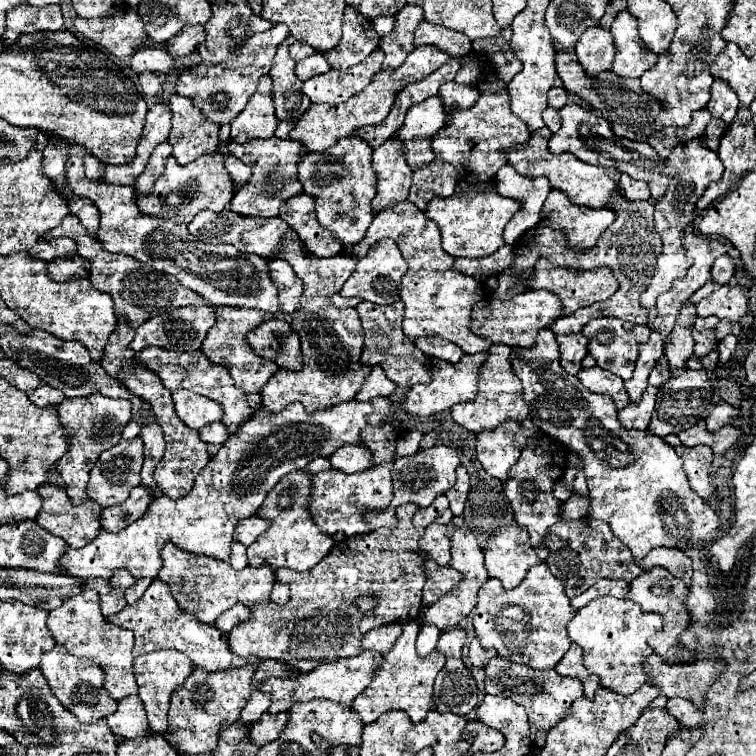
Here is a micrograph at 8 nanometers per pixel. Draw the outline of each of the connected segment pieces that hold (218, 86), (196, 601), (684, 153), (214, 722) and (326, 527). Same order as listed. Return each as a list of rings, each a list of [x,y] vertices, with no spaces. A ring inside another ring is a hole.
[[[274,25],[270,31],[264,33],[256,33],[252,35],[240,49],[232,49],[232,53],[236,55],[236,59],[228,59],[226,63],[204,63],[200,61],[198,65],[184,69],[178,75],[178,83],[176,83],[176,91],[188,99],[192,99],[192,103],[196,107],[202,109],[202,113],[212,119],[218,125],[230,123],[236,115],[240,115],[240,111],[246,107],[248,97],[256,91],[258,79],[262,75],[266,75],[272,67],[272,59],[276,55],[276,49],[282,41],[286,41],[290,35],[286,25]],[[218,93],[226,93],[226,101],[218,103],[216,95]]]
[[[166,543],[162,549],[164,565],[158,573],[158,579],[168,583],[172,595],[176,597],[182,611],[196,615],[202,623],[214,623],[214,619],[230,609],[236,603],[252,605],[252,603],[268,603],[268,595],[274,585],[274,575],[268,565],[262,567],[244,567],[242,571],[236,571],[230,563],[216,561],[212,557],[192,555],[178,551],[172,543]]]
[[[692,139],[692,141],[686,141],[678,147],[674,147],[670,157],[664,163],[662,175],[670,177],[670,187],[664,193],[664,197],[654,203],[654,229],[658,231],[658,235],[662,239],[662,253],[656,259],[656,269],[654,269],[654,275],[652,275],[648,287],[640,295],[640,303],[648,311],[650,329],[652,329],[654,317],[658,315],[656,297],[664,291],[670,291],[672,283],[676,279],[684,279],[686,271],[692,267],[692,261],[686,257],[686,249],[682,245],[682,231],[694,219],[696,201],[704,195],[704,191],[710,187],[710,183],[718,183],[722,179],[722,173],[724,173],[724,165],[720,163],[720,157],[714,151],[710,151],[708,147],[702,147],[700,139]]]
[[[256,661],[226,671],[200,671],[200,667],[196,667],[188,675],[184,685],[172,693],[168,711],[168,729],[164,733],[164,739],[176,751],[186,755],[198,755],[216,749],[222,723],[226,721],[234,723],[240,717],[244,703],[248,701],[248,695],[252,691],[252,675],[256,667],[258,667]]]
[[[392,461],[382,463],[378,467],[370,467],[360,473],[342,473],[328,469],[324,473],[312,475],[312,491],[310,491],[310,515],[314,523],[318,523],[324,535],[334,535],[338,531],[350,535],[362,535],[370,531],[370,525],[364,521],[362,513],[366,509],[386,509],[392,501]]]

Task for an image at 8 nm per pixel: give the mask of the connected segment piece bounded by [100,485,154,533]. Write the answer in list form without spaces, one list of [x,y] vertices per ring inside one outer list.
[[[138,485],[124,503],[102,509],[102,513],[100,513],[100,525],[102,525],[102,529],[118,533],[124,527],[128,527],[130,523],[138,521],[146,513],[152,497],[154,495],[152,495],[152,491],[148,491],[148,487]]]

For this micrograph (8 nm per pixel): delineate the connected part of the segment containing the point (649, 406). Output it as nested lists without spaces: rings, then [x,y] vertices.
[[[648,387],[648,389],[644,391],[640,403],[630,403],[628,407],[624,407],[624,409],[620,411],[620,423],[622,423],[626,429],[648,431],[648,423],[650,423],[650,417],[652,417],[656,393],[658,393],[658,387]]]

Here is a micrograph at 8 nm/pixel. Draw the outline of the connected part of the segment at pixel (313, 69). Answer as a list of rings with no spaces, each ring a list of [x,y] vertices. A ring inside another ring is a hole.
[[[314,53],[314,55],[310,55],[308,59],[298,61],[294,73],[296,73],[296,77],[300,77],[302,81],[308,81],[308,79],[312,79],[314,75],[320,75],[320,73],[324,73],[324,71],[328,71],[328,69],[330,69],[330,65],[328,65],[328,61],[324,59],[324,55],[322,55],[322,53]]]

